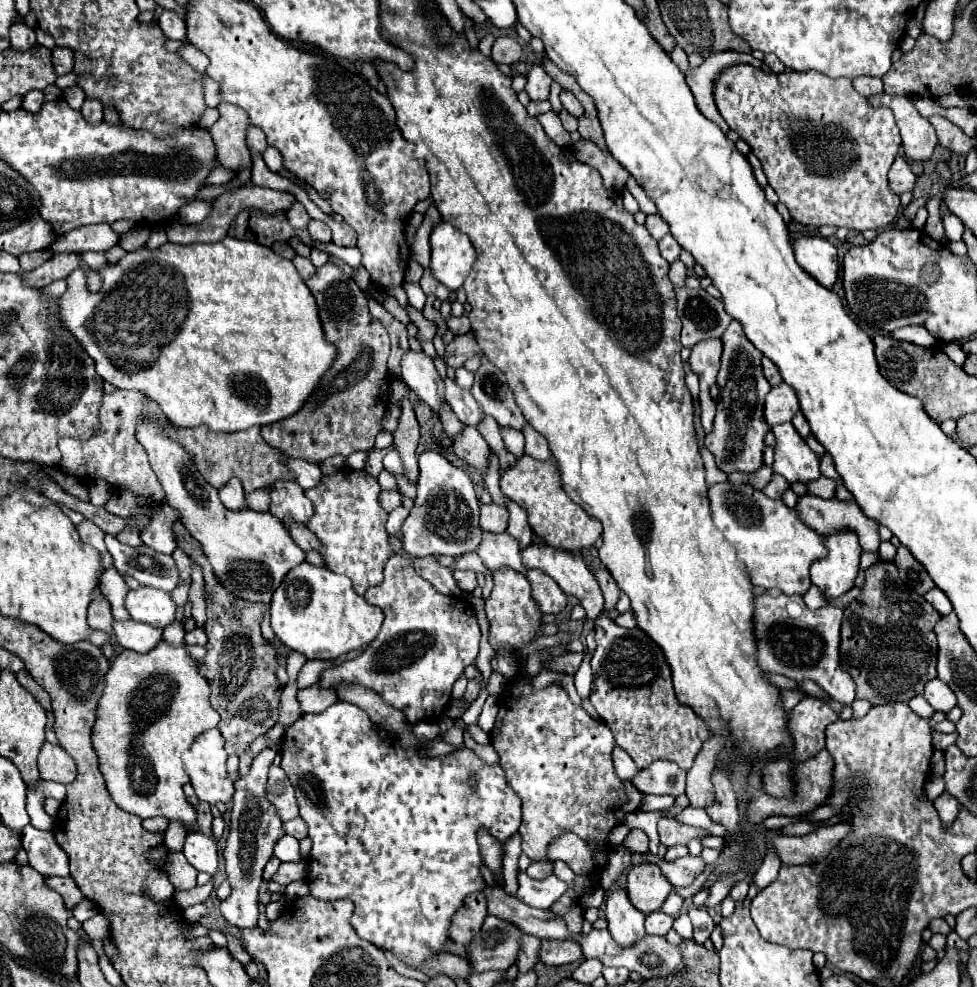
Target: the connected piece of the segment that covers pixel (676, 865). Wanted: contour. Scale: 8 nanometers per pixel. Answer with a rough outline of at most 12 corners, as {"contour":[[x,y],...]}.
{"contour":[[644,853],[674,887],[690,885],[706,869],[702,857],[686,855],[672,863]]}

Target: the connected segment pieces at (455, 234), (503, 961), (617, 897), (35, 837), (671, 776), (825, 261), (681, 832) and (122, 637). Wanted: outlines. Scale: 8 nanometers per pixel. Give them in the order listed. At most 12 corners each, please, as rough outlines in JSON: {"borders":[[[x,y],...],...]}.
{"borders":[[[440,221],[432,229],[432,275],[460,289],[476,259],[468,235]],[[488,915],[466,945],[472,971],[506,971],[524,933]],[[626,889],[606,899],[608,931],[622,947],[634,945],[644,931],[644,913]],[[22,829],[28,863],[46,877],[68,877],[68,855],[52,831]],[[654,761],[638,771],[632,785],[640,793],[680,795],[686,771]],[[802,235],[794,255],[808,275],[832,287],[838,275],[836,247]],[[660,819],[658,835],[666,847],[706,839],[710,833],[676,819]],[[114,621],[118,645],[150,651],[162,641],[162,629]]]}

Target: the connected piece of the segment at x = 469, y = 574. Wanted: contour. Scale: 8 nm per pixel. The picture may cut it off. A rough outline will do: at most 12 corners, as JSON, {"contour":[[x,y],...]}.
{"contour":[[454,571],[454,579],[462,591],[474,591],[474,571]]}

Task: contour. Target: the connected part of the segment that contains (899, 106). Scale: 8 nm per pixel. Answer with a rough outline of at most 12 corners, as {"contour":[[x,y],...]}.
{"contour":[[870,97],[872,107],[892,109],[904,155],[926,161],[938,143],[928,119],[910,99]]}

